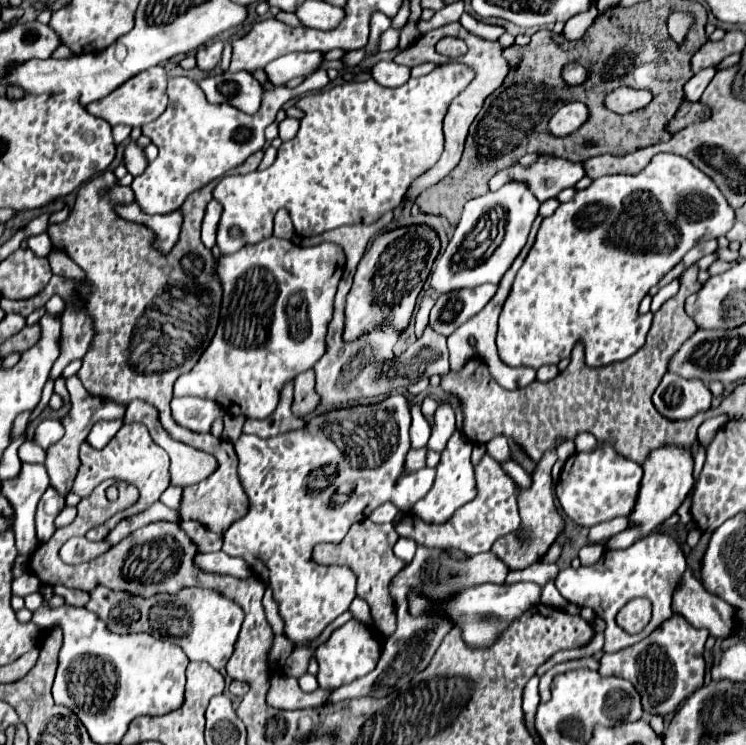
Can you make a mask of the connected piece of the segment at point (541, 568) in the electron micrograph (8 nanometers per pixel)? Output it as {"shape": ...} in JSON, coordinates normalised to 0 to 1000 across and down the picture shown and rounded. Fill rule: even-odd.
{"shape":[[[720,753],[717,758],[706,761],[706,764],[696,764],[696,766],[682,766],[677,785],[688,785],[688,783],[698,783],[698,780],[714,780],[720,785],[731,785],[736,777],[741,777],[747,772],[747,758],[731,758],[725,753]]]}

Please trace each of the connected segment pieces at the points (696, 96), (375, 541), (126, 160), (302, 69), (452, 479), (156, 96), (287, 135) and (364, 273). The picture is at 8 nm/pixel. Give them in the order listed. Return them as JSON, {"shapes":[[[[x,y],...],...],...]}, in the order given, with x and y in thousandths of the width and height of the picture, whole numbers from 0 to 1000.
{"shapes":[[[[948,90],[948,93],[937,95],[929,106],[924,106],[921,114],[918,114],[918,133],[924,133],[924,136],[937,136],[940,128],[942,128],[942,122],[945,122],[945,117],[948,117],[948,114],[953,111],[953,106],[958,103],[958,98],[961,98],[961,90]]],[[[495,695],[473,703],[457,729],[430,729],[420,737],[420,753],[428,758],[462,758],[479,772],[479,799],[489,804],[497,815],[497,828],[503,844],[513,852],[524,852],[529,842],[529,809],[521,796],[524,777],[543,761],[543,753],[527,745],[527,732],[532,729],[532,715],[524,702],[503,705]]],[[[173,192],[165,203],[165,221],[170,224],[170,232],[176,232],[178,238],[189,235],[197,227],[197,211],[192,197],[186,197],[184,192]]],[[[390,71],[385,77],[371,77],[353,95],[363,114],[382,114],[401,101],[417,101],[430,82],[430,71]]],[[[610,579],[599,597],[597,605],[591,608],[591,619],[586,624],[586,640],[583,648],[578,654],[578,659],[554,681],[554,689],[567,694],[575,702],[597,702],[613,681],[623,678],[626,672],[631,672],[631,667],[637,667],[637,640],[634,640],[634,624],[631,624],[631,603],[634,603],[634,592],[626,589],[621,584],[621,579]]],[[[208,90],[200,95],[192,95],[181,103],[176,103],[176,109],[170,109],[170,114],[162,114],[160,119],[154,119],[154,125],[146,125],[143,130],[117,141],[117,149],[127,157],[141,160],[146,168],[160,168],[168,165],[173,170],[189,170],[194,165],[208,162],[224,144],[224,101],[218,90]]],[[[385,157],[374,165],[374,184],[377,189],[387,189],[398,181],[398,173],[401,173],[401,162],[393,160],[393,157]]],[[[543,302],[505,315],[481,350],[473,385],[465,396],[460,455],[471,458],[473,452],[516,436],[543,444],[556,415],[559,396],[564,393],[578,356],[588,342],[588,332],[588,315],[575,302]]]]}

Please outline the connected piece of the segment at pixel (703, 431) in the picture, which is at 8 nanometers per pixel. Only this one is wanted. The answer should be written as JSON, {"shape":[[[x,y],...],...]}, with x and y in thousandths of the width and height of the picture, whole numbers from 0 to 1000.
{"shape":[[[961,557],[961,560],[956,560],[956,562],[948,562],[948,565],[937,573],[937,592],[948,600],[948,597],[950,597],[950,592],[958,587],[961,576],[964,576],[964,573],[969,573],[975,565],[977,565],[977,562],[975,562],[975,557]]]}

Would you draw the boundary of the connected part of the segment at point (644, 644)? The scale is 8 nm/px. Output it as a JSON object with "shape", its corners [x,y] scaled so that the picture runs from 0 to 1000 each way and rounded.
{"shape":[[[910,826],[899,828],[899,834],[891,834],[883,839],[870,855],[862,860],[827,874],[827,877],[811,877],[806,882],[806,906],[824,906],[843,911],[849,922],[859,933],[859,946],[865,960],[886,960],[908,954],[908,949],[942,919],[945,906],[945,887],[942,887],[942,871],[950,850],[948,844],[932,844],[921,834],[916,834]]]}

